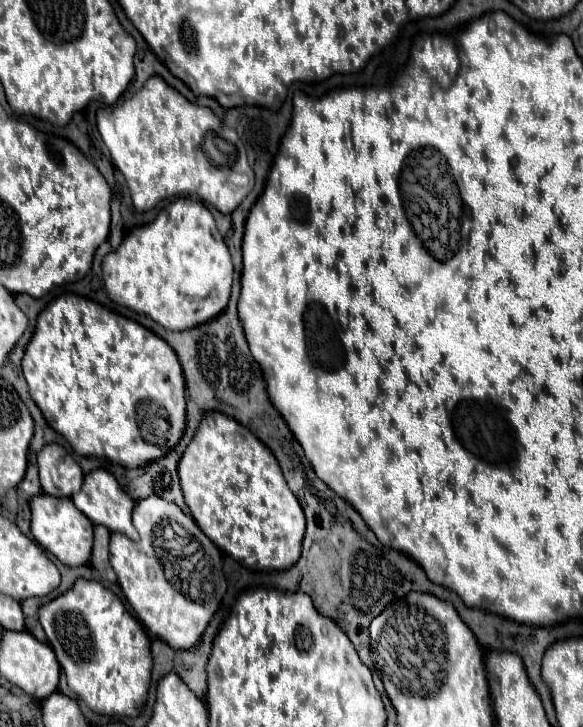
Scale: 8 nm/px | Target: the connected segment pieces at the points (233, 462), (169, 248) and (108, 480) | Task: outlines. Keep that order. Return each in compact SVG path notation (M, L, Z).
M216 410L204 414L192 442L178 462L178 474L192 518L222 552L254 570L258 570L258 566L260 570L286 570L300 558L306 528L304 512L288 488L274 454L246 426Z
M176 198L158 214L154 222L134 228L116 250L106 254L102 274L106 292L116 304L138 314L146 314L168 330L188 330L216 318L226 308L232 288L232 258L210 210L198 200Z
M98 468L98 470L92 470L90 474L86 474L80 492L72 494L72 502L92 520L92 524L102 524L110 532L120 532L120 534L126 534L128 538L136 538L136 530L132 526L134 500L118 486L116 478L108 470Z

